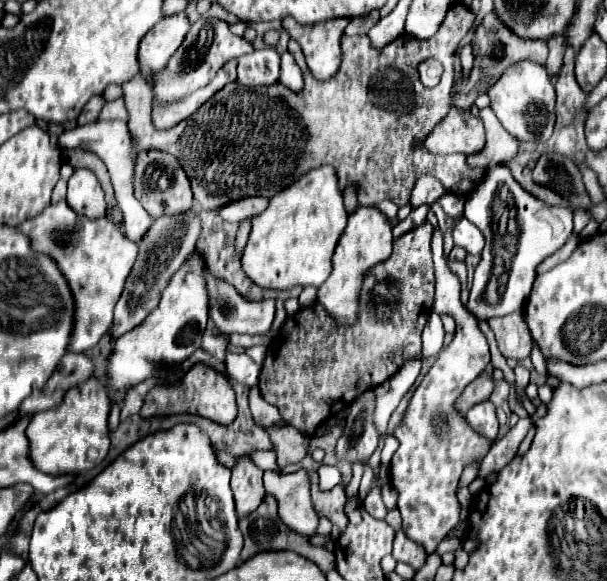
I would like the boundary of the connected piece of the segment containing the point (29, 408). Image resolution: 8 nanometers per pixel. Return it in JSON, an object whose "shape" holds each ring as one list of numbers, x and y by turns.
{"shape":[[66,352,58,362,54,374,46,382,44,390,34,392,20,408,20,414,34,414,48,408,54,408,62,402,62,396,70,386,86,382,94,374,94,362,86,354]]}

